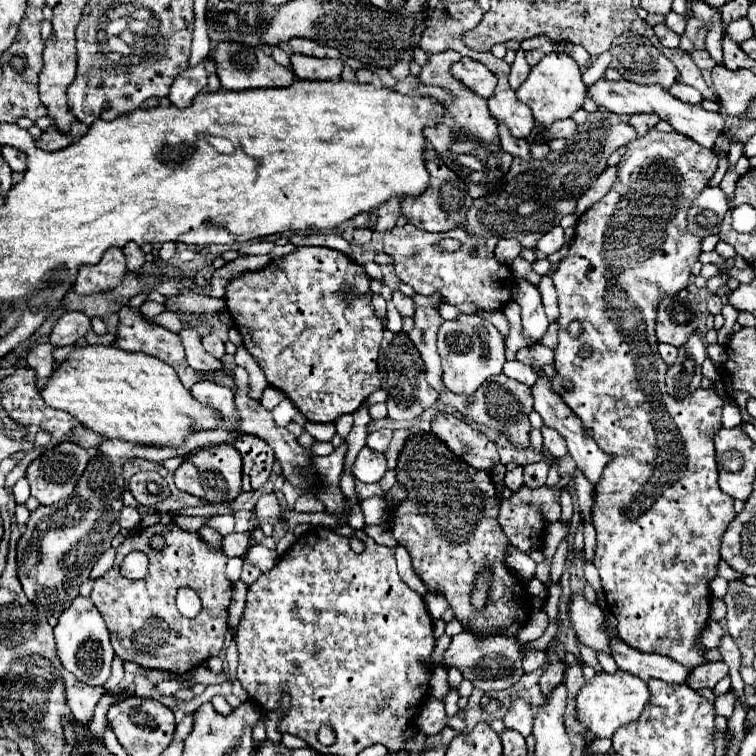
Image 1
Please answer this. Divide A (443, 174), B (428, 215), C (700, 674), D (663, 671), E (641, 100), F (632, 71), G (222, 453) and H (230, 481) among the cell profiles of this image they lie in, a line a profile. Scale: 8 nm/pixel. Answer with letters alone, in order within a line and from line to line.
A B
C
D
E
F
G H

